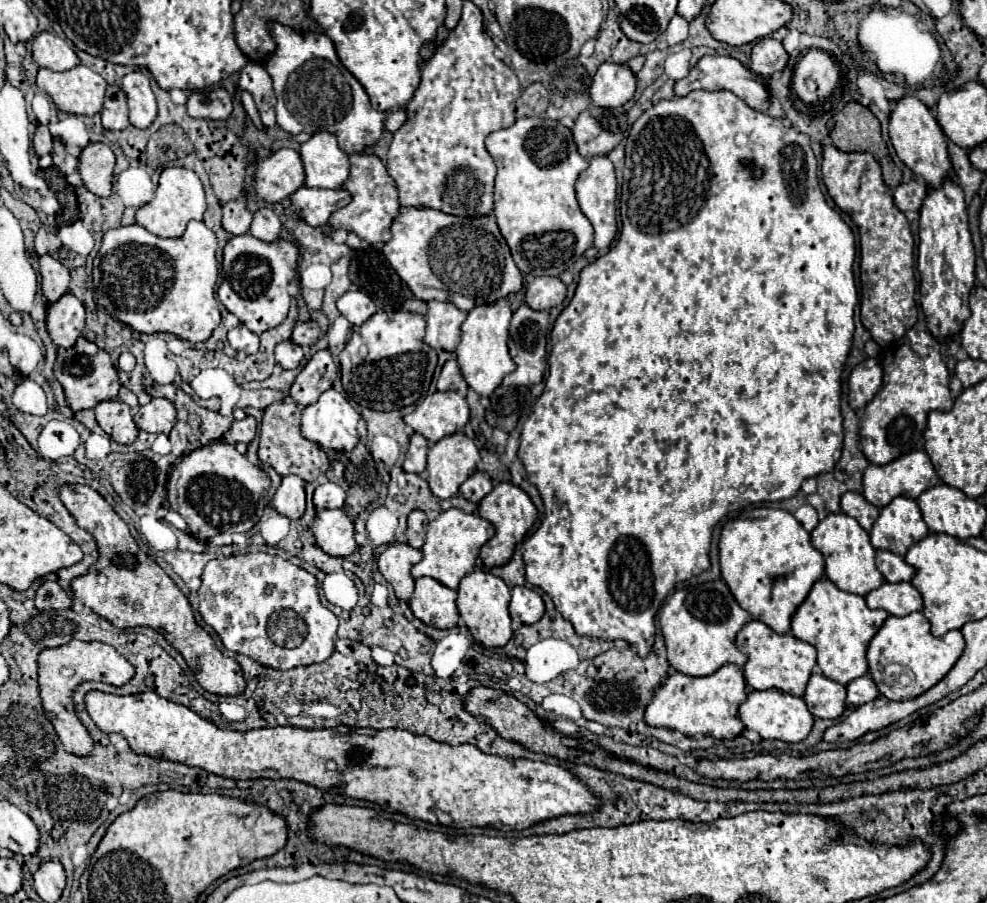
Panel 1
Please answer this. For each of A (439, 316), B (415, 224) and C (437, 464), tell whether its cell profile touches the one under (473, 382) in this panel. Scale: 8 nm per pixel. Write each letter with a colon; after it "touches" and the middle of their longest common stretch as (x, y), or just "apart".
A: touches (461, 332)
B: touches (488, 304)
C: apart

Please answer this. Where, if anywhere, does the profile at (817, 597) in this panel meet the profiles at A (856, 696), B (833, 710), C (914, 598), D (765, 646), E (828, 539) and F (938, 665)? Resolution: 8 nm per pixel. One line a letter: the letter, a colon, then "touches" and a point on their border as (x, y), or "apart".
A: touches (856, 678)
B: touches (832, 679)
C: touches (876, 608)
D: touches (808, 643)
E: touches (843, 589)
F: touches (870, 642)

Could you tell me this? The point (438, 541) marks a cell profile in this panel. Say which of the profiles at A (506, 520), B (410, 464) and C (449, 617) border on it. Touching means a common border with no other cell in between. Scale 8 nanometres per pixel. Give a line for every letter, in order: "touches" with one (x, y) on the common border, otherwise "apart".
A: touches (490, 538)
B: apart
C: touches (436, 581)

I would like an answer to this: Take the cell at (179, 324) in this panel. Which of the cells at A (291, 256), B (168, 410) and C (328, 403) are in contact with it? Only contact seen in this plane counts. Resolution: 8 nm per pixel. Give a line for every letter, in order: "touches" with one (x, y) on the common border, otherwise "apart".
A: touches (216, 285)
B: apart
C: apart

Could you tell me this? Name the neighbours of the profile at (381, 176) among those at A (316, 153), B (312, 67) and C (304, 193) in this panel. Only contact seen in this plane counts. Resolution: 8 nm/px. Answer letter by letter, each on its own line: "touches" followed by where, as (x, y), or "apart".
A: touches (348, 174)
B: touches (356, 152)
C: touches (342, 206)

